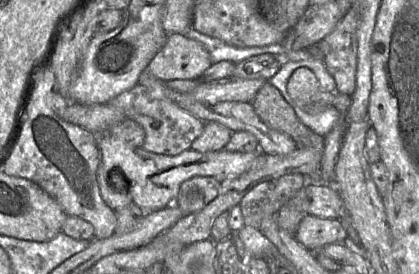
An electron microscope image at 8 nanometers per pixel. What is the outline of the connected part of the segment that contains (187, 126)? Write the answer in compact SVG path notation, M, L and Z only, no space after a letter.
M140 85L119 94L108 103L124 112L128 119L142 126L145 131L142 148L152 153L176 156L191 149L193 141L204 130L205 123L201 119L169 101L154 98L146 88Z

